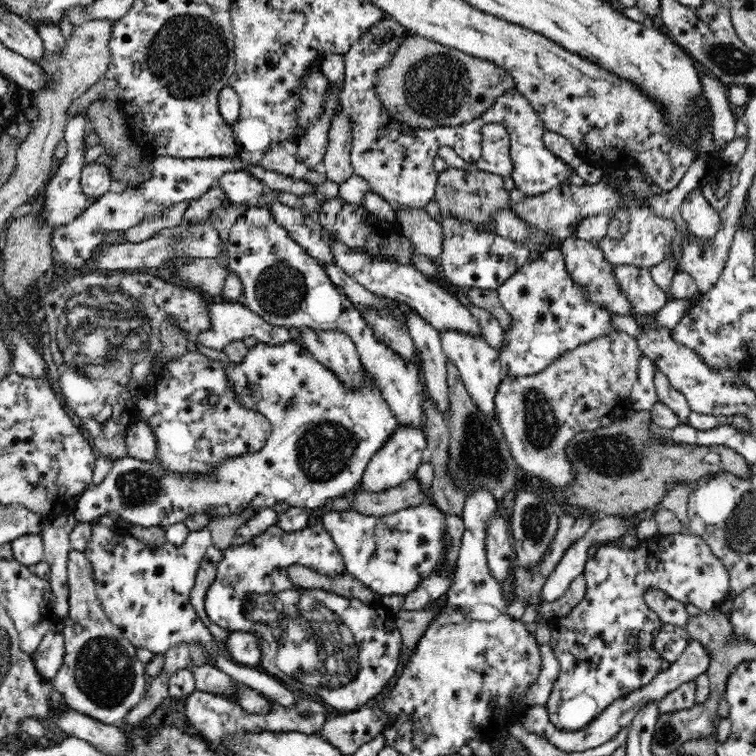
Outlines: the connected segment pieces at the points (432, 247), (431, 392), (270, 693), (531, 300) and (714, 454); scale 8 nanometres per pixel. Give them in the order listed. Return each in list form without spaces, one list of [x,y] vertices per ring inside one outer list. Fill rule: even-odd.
[[[406,208],[395,212],[395,222],[403,235],[411,240],[417,253],[434,260],[442,254],[444,231],[437,219],[428,216],[424,208]]]
[[[416,311],[404,312],[404,324],[408,327],[414,345],[419,352],[418,366],[425,384],[426,397],[432,398],[434,407],[447,418],[449,409],[447,364],[442,351],[441,333],[426,323]]]
[[[95,520],[90,522],[90,527],[92,536],[83,553],[94,567],[97,596],[103,611],[110,622],[119,628],[124,639],[136,648],[145,648],[154,655],[163,654],[183,642],[200,643],[222,672],[259,692],[271,702],[294,706],[297,693],[286,689],[281,680],[259,668],[235,663],[190,605],[190,592],[195,585],[197,570],[207,548],[212,545],[209,529],[204,527],[190,531],[180,546],[166,542],[158,548],[148,546],[137,538],[127,537],[127,532],[122,531],[122,527],[112,531]]]
[[[560,248],[548,249],[536,260],[523,264],[497,292],[502,308],[511,318],[505,344],[498,351],[504,376],[508,373],[515,378],[529,378],[579,345],[614,331],[611,320],[615,314],[588,301],[584,287],[574,283],[566,271]]]
[[[649,410],[632,411],[626,413],[623,419],[618,419],[606,428],[593,431],[582,431],[566,445],[566,455],[570,459],[570,465],[574,469],[574,480],[563,488],[564,496],[568,504],[584,508],[587,514],[596,515],[633,515],[648,508],[652,509],[663,501],[663,496],[671,490],[676,483],[690,483],[697,481],[706,475],[726,471],[740,478],[748,478],[753,474],[750,472],[750,464],[726,445],[695,445],[678,444],[670,442],[667,438],[651,438],[649,435],[649,424],[651,412]]]

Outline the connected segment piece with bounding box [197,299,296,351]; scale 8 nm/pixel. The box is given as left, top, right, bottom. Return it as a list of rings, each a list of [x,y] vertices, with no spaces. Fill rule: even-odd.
[[[210,299],[209,307],[210,320],[212,322],[212,330],[208,332],[202,332],[197,335],[197,341],[199,344],[206,346],[207,348],[223,351],[223,349],[230,345],[232,342],[238,340],[244,341],[245,338],[254,337],[259,342],[266,344],[267,346],[278,346],[278,344],[286,344],[288,340],[292,340],[295,333],[282,326],[273,326],[262,319],[258,314],[255,314],[250,310],[242,301],[237,303],[216,304]]]

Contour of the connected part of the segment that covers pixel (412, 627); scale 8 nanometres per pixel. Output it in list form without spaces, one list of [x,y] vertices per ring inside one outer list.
[[[402,608],[398,612],[397,623],[403,638],[403,644],[414,650],[435,616],[436,609],[434,608],[415,611],[407,611]]]

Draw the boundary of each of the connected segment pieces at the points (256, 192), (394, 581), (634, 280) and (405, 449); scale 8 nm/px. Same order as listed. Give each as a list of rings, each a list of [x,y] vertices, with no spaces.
[[[226,172],[215,184],[220,185],[220,189],[234,204],[256,202],[266,194],[266,185],[248,172]]]
[[[432,504],[414,506],[398,510],[395,511],[394,514],[386,514],[380,517],[378,517],[377,515],[375,516],[360,514],[359,512],[354,511],[354,509],[342,512],[332,510],[329,513],[322,513],[319,521],[323,523],[325,529],[330,533],[330,536],[336,543],[338,550],[342,553],[345,570],[348,573],[352,574],[352,576],[356,577],[358,581],[362,581],[362,584],[366,585],[368,588],[370,588],[370,590],[373,590],[374,593],[378,594],[378,598],[384,595],[400,595],[406,597],[407,595],[410,595],[413,590],[416,590],[420,582],[422,582],[422,578],[430,576],[432,570],[434,570],[434,566],[438,564],[438,560],[440,560],[440,556],[442,556],[442,550],[444,549],[444,543],[442,543],[442,538],[445,537],[445,531],[447,530],[446,515],[435,505]]]
[[[613,265],[612,274],[636,315],[652,317],[668,302],[666,293],[653,281],[649,269]]]
[[[398,426],[394,434],[386,440],[386,444],[378,450],[378,453],[370,460],[368,467],[363,472],[358,488],[368,492],[384,492],[390,488],[396,488],[398,484],[412,479],[416,470],[426,459],[427,438],[422,428],[413,426]]]

